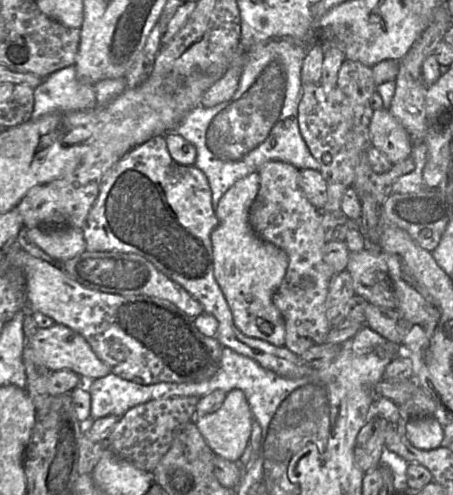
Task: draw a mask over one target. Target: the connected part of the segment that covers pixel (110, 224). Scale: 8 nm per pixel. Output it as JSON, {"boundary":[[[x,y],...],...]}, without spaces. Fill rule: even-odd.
{"boundary":[[[160,135],[132,148],[108,171],[87,216],[83,236],[86,250],[119,251],[140,255],[181,285],[202,304],[205,312],[216,317],[216,338],[223,347],[249,357],[263,368],[285,378],[299,379],[309,375],[315,369],[301,363],[299,356],[285,346],[278,347],[264,340],[248,337],[234,324],[232,312],[214,276],[211,233],[216,225],[217,217],[212,206],[211,189],[205,174],[194,165],[184,166],[176,163],[168,152],[165,135]]]}

